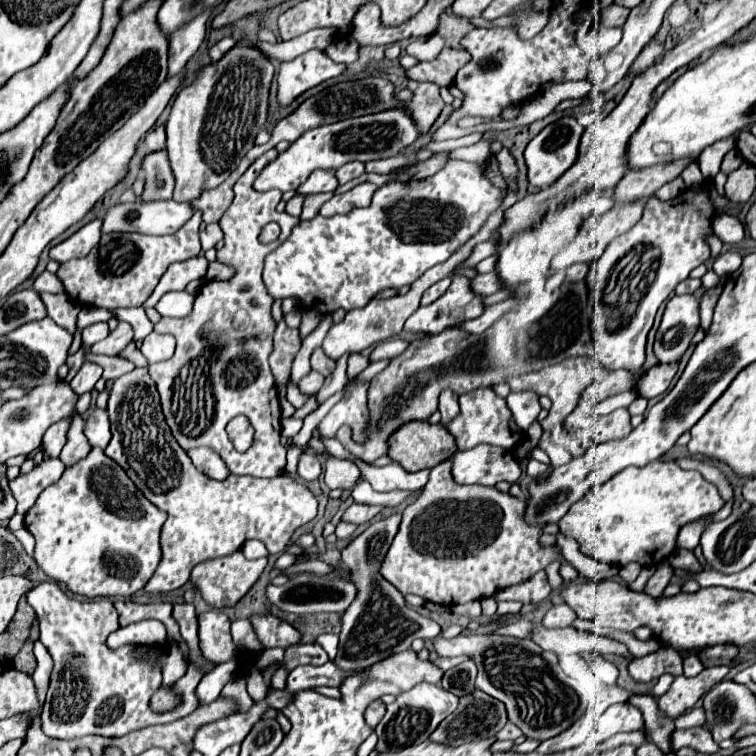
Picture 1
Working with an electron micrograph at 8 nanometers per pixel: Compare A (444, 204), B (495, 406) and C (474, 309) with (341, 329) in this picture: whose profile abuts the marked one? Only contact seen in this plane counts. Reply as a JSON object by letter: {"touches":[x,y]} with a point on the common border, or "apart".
{"A":{"touches":[464,243]},"B":"apart","C":{"touches":[408,317]}}

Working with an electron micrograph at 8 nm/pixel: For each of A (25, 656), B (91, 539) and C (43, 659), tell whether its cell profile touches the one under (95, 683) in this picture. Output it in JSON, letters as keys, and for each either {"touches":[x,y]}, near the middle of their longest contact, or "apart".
{"A":{"touches":[38,627]},"B":{"touches":[96,598]},"C":{"touches":[52,666]}}

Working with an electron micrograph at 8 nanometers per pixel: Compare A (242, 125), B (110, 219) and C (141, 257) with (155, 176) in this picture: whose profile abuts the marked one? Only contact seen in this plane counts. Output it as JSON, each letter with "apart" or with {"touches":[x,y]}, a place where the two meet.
{"A":{"touches":[172,172]},"B":{"touches":[155,200]},"C":"apart"}

